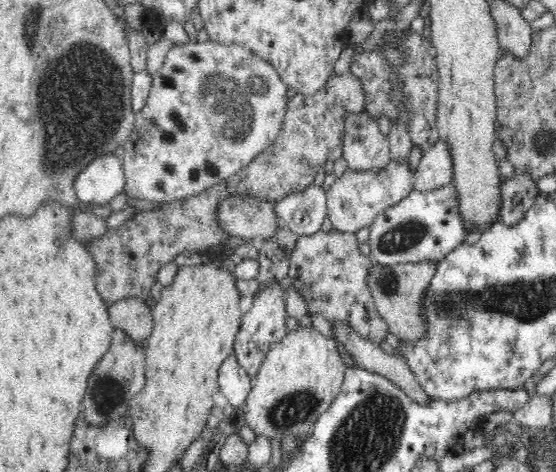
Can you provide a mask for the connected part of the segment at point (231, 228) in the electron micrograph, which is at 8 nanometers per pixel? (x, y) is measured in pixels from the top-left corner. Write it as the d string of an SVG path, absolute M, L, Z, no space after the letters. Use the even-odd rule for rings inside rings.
M232 194L218 204L218 225L231 236L240 236L242 239L261 237L268 240L282 225L274 215L274 204L267 203L248 195Z

